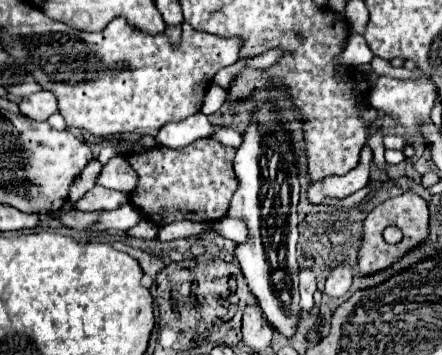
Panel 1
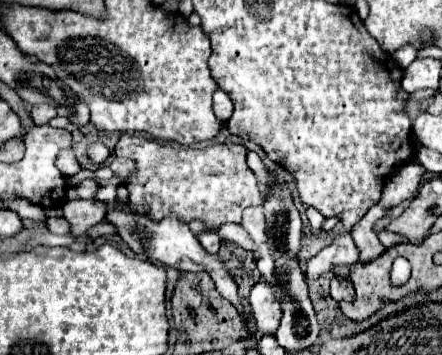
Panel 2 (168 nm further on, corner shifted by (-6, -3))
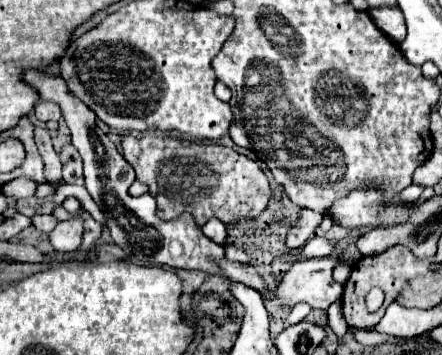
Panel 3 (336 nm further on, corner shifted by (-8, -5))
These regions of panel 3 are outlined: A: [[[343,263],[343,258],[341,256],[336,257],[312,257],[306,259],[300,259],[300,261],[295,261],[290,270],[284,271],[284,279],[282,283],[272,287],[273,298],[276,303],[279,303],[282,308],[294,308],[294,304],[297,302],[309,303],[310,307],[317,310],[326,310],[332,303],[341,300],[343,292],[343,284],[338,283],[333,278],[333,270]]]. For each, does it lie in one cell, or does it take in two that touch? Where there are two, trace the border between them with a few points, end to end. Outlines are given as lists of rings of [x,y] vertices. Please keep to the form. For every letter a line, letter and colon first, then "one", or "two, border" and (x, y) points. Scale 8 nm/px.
A: one

